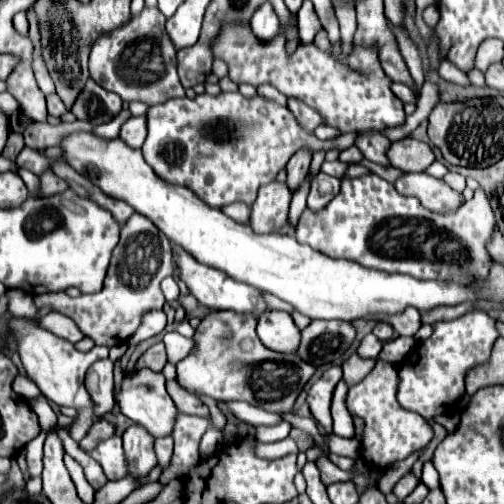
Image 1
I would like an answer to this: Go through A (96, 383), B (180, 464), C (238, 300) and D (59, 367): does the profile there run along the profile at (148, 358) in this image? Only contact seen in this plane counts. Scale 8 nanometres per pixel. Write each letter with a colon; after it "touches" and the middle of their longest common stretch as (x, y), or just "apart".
A: apart
B: apart
C: apart
D: apart

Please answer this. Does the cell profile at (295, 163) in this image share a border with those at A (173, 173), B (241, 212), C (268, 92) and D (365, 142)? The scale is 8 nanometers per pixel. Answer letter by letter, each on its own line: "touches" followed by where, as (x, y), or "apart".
A: touches (293, 154)
B: apart
C: apart
D: apart

